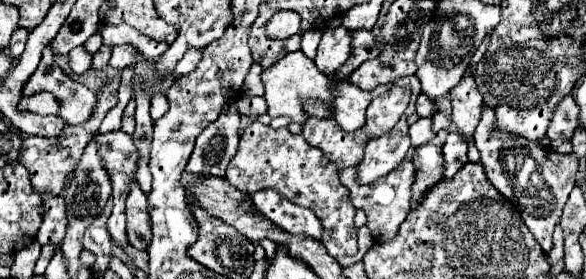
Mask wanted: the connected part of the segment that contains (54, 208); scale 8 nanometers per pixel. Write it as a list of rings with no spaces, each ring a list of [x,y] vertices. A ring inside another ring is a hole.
[[[45,195],[43,199],[45,199],[45,219],[37,233],[37,241],[41,245],[61,243],[61,239],[65,237],[65,227],[67,227],[65,201],[63,197],[53,197],[53,195]]]

